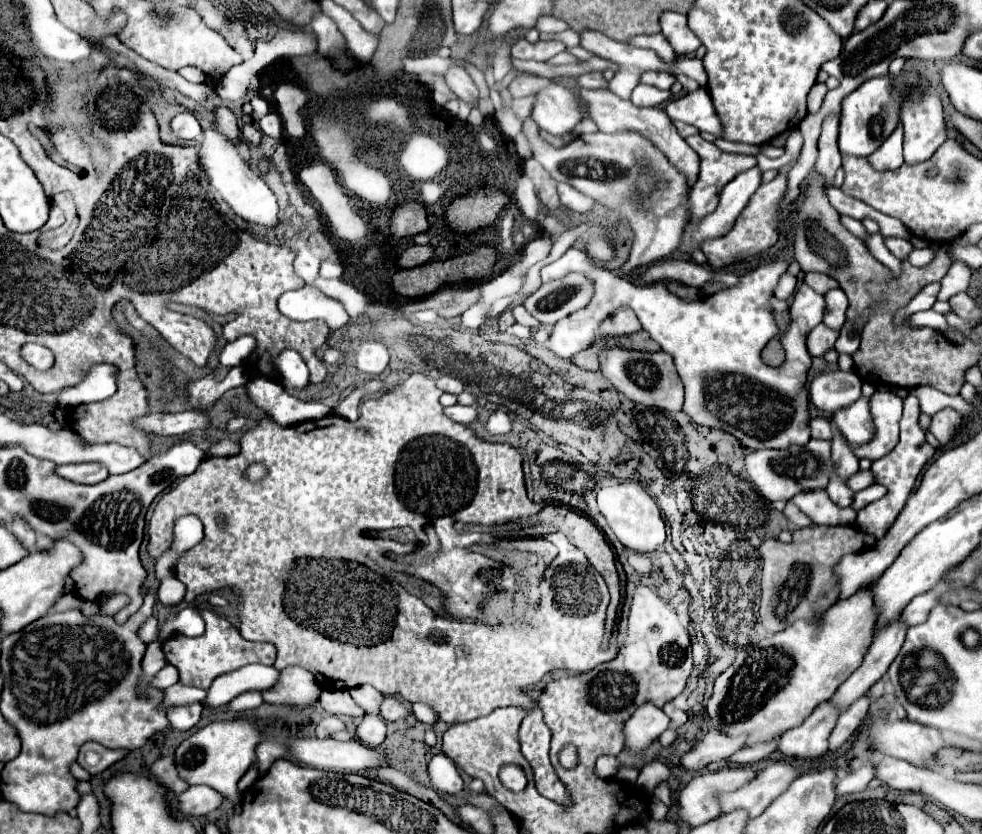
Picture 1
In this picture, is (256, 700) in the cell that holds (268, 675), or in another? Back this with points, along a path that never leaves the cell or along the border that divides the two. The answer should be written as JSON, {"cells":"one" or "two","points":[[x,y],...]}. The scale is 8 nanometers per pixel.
{"cells":"two","points":[[226,706],[232,700],[234,700],[234,698],[240,696],[240,694],[253,691],[258,691],[262,693]]}

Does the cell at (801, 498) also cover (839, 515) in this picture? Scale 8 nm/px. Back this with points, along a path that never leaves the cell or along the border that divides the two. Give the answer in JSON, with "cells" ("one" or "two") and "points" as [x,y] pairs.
{"cells":"one","points":[[820,513]]}

